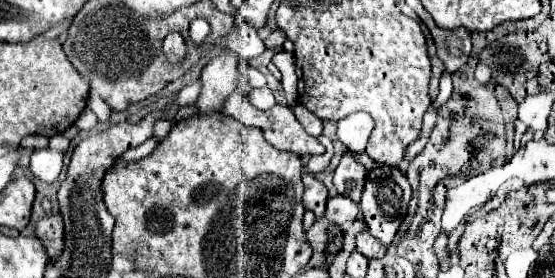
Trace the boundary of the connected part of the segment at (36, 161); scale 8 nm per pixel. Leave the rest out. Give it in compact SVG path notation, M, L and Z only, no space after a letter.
M50 147L36 149L32 153L30 169L32 169L34 177L38 177L40 181L52 183L62 171L62 159L64 159L62 151L56 151L56 149L50 149Z

